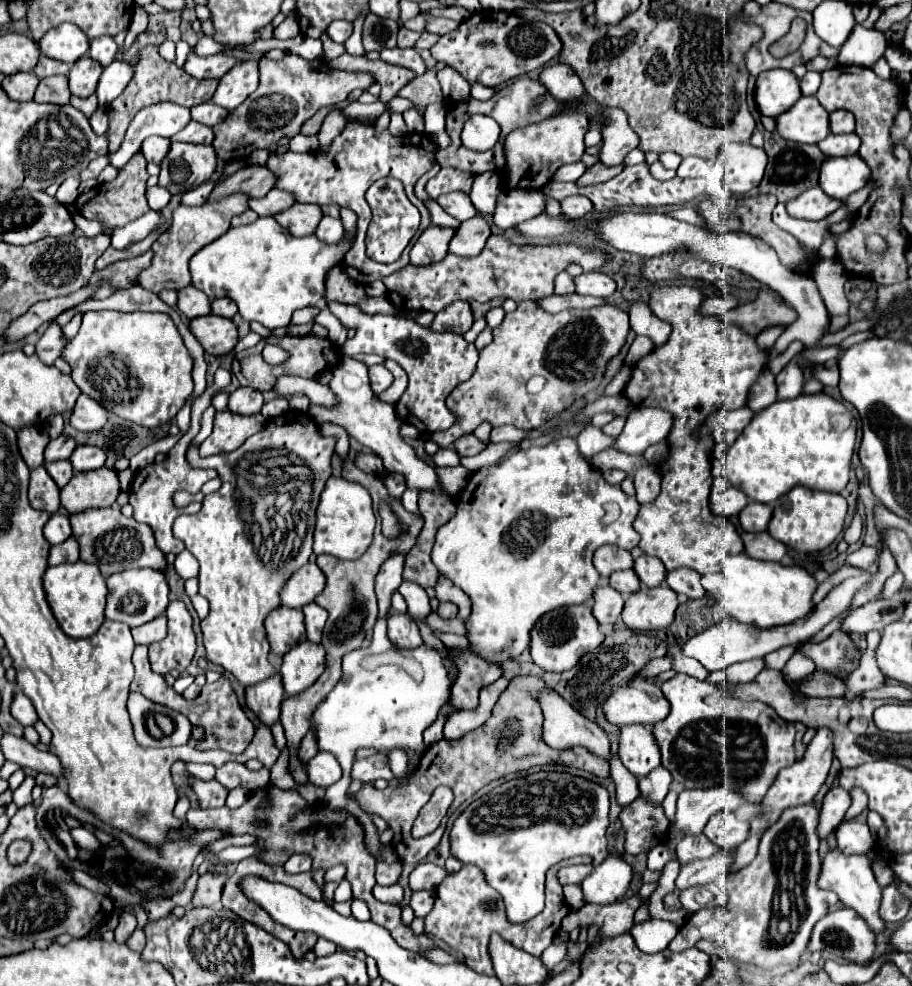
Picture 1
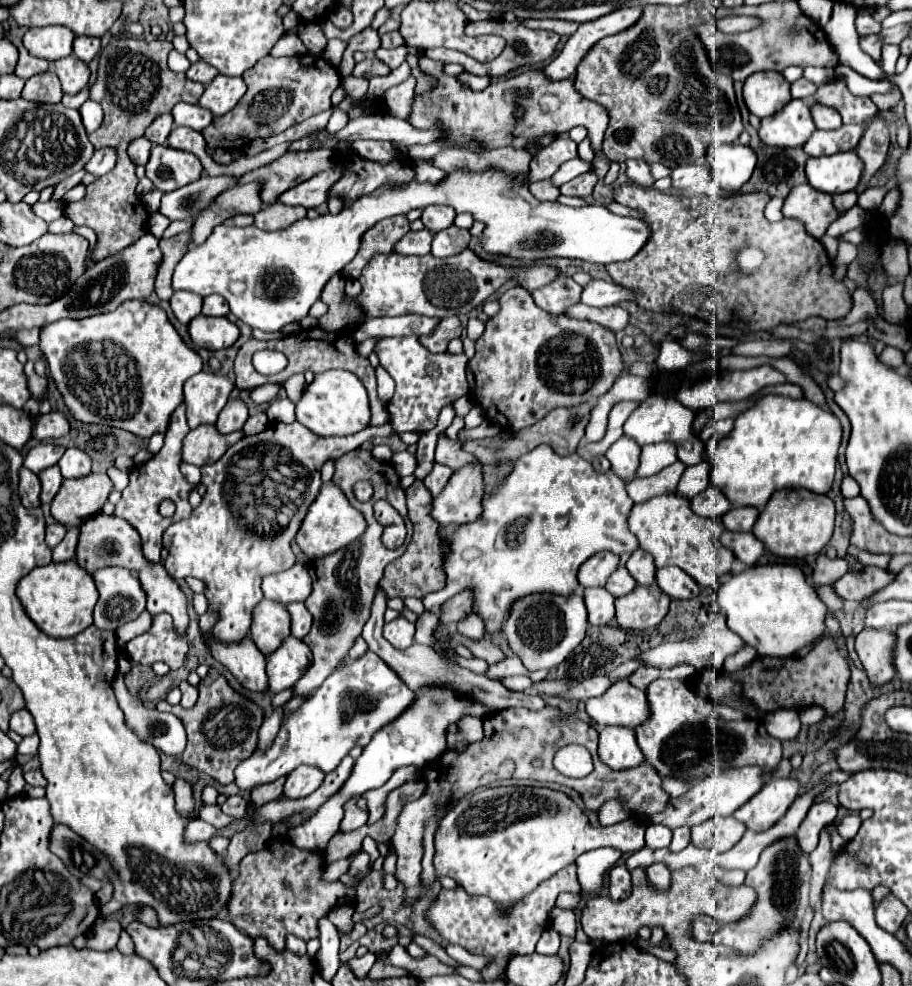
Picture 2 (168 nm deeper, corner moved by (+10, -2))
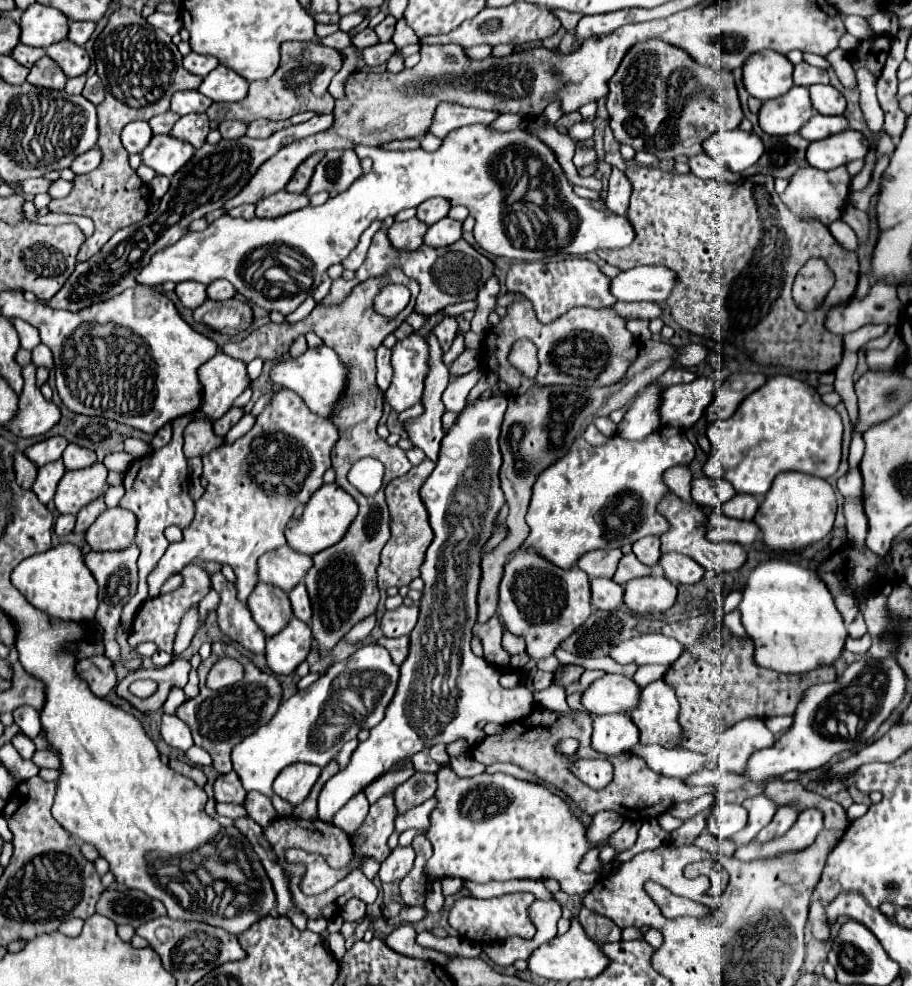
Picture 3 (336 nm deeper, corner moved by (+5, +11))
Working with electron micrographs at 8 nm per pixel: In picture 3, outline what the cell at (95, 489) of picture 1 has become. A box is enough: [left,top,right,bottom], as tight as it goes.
[55,462,109,514]

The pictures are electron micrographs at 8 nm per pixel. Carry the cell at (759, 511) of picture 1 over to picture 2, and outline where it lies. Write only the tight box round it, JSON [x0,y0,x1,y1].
[722,507,758,531]

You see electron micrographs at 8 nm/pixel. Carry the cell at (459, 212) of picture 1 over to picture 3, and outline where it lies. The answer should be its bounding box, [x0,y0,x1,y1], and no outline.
[417,198,451,226]

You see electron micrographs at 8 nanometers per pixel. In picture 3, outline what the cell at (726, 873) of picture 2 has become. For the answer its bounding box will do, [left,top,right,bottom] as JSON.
[733,808,823,862]

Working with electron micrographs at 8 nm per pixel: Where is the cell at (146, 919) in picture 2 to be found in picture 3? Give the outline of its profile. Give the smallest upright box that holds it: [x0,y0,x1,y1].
[97,884,167,928]

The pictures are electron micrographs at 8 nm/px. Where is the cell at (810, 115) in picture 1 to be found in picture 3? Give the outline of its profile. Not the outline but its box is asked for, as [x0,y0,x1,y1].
[759,86,813,134]

